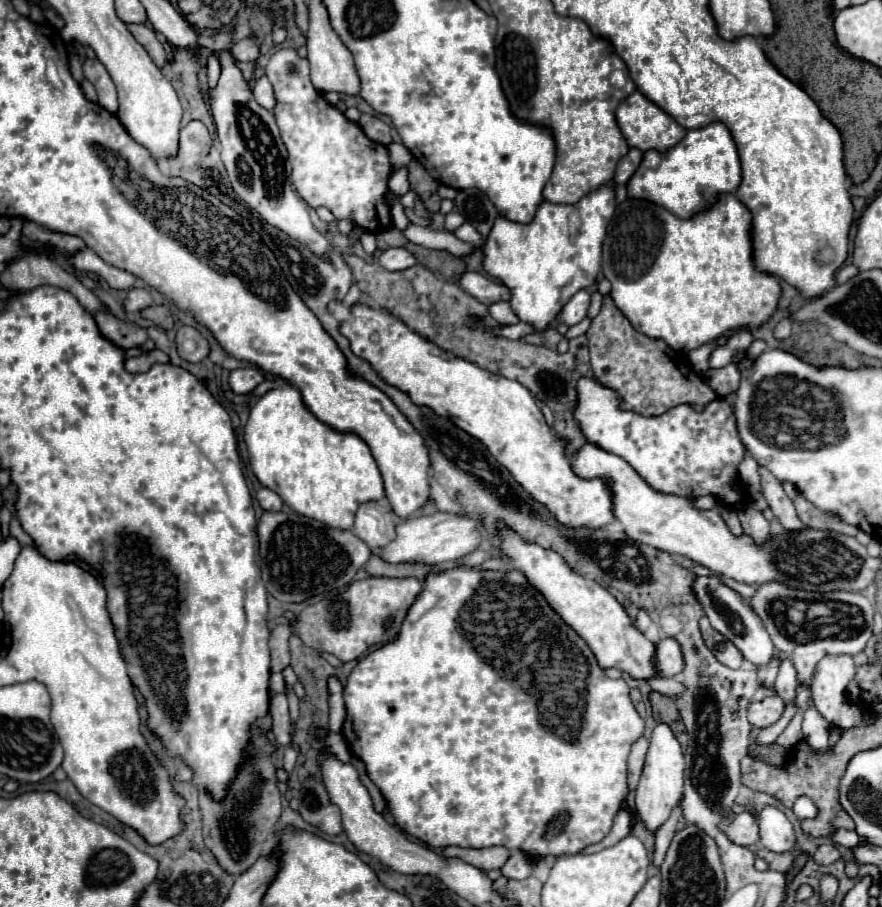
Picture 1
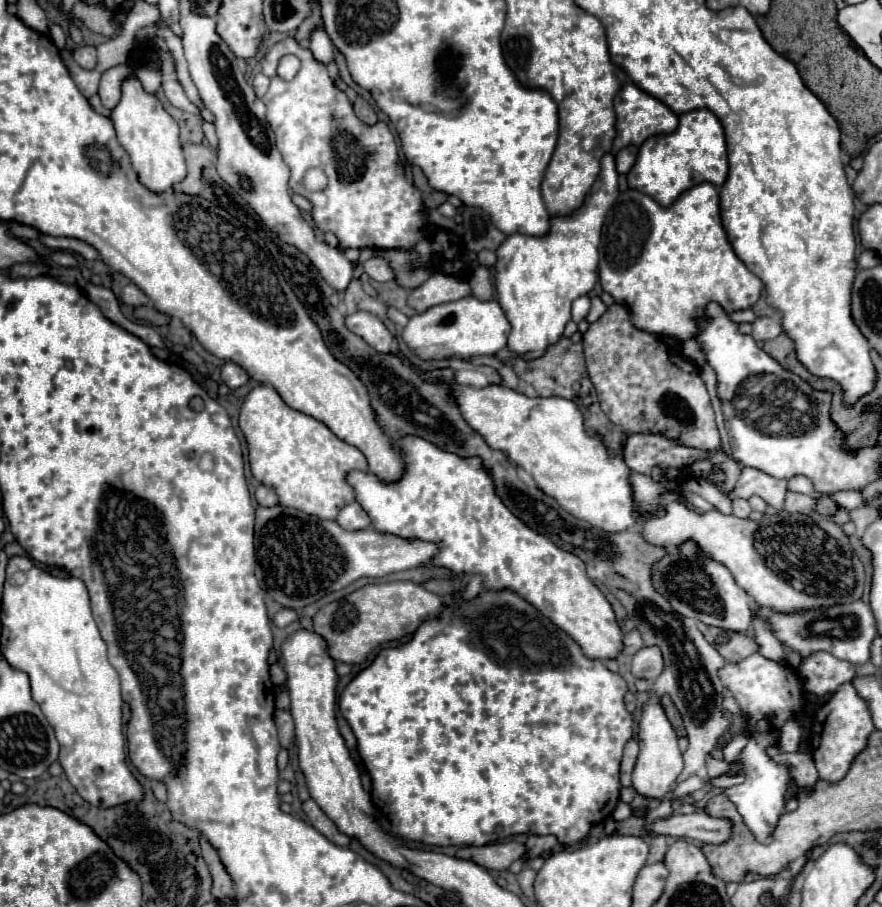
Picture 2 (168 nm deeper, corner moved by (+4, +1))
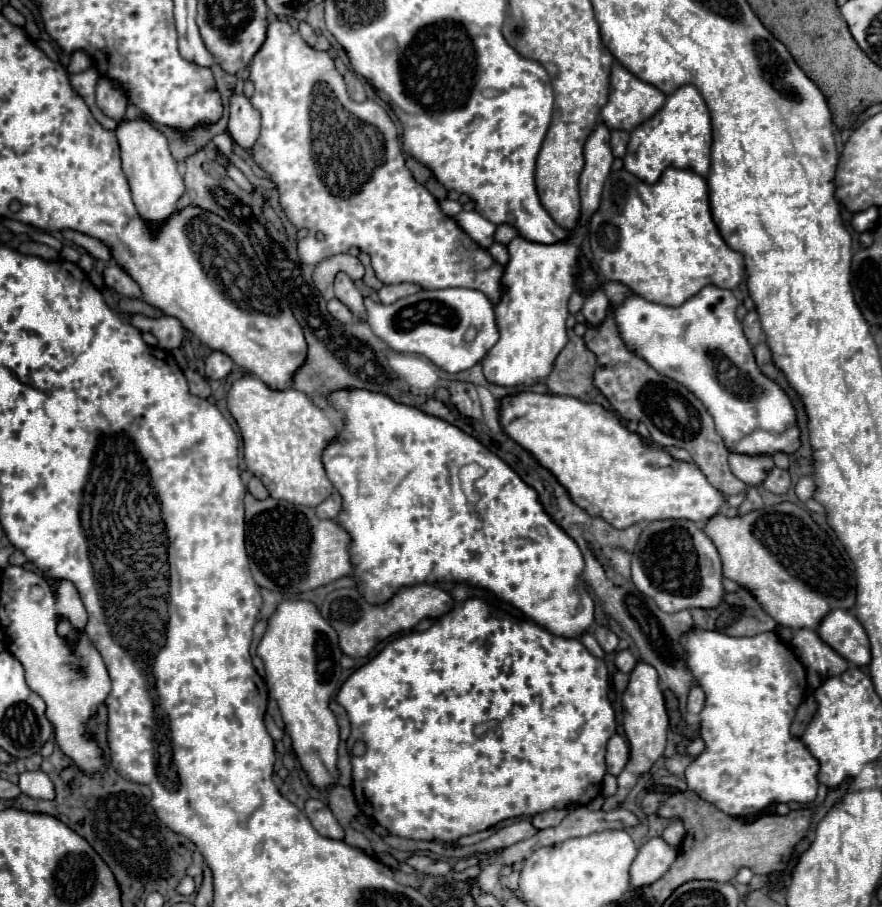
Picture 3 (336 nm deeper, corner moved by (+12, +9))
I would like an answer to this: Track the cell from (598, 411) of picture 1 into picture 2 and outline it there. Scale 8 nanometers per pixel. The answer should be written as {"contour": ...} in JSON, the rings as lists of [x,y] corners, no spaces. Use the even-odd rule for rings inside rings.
{"contour":[[[634,433],[626,439],[624,461],[634,473],[650,475],[654,465],[684,469],[698,459],[708,459],[708,453],[688,449],[664,435],[640,435]]]}

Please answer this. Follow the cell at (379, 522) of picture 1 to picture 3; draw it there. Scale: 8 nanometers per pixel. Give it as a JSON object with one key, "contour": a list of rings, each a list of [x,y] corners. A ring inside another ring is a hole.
{"contour":[[[336,491],[316,507],[316,515],[320,519],[338,519],[340,511],[342,511],[342,497]]]}

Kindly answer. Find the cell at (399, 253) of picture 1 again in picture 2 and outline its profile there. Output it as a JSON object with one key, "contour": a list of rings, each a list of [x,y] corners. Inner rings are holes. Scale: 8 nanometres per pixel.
{"contour":[[[374,257],[374,259],[368,259],[364,261],[364,273],[374,279],[374,281],[392,281],[394,279],[394,273],[392,269],[388,267],[388,263],[380,257]]]}

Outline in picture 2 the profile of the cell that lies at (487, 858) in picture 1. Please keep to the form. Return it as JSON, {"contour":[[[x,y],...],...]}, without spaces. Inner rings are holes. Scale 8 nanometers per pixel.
{"contour":[[[504,841],[504,843],[494,843],[494,845],[482,845],[482,847],[464,847],[458,851],[458,857],[478,863],[484,869],[504,871],[524,853],[526,853],[524,843]]]}

